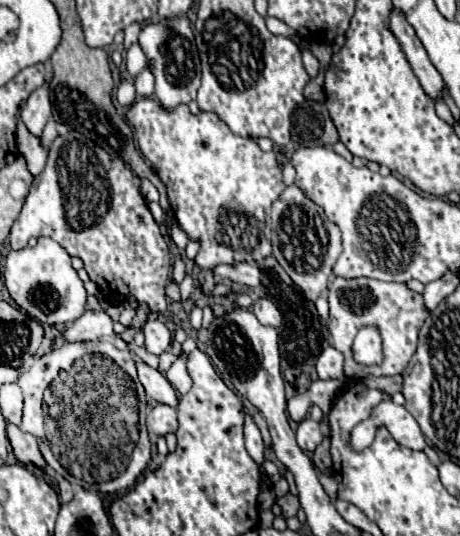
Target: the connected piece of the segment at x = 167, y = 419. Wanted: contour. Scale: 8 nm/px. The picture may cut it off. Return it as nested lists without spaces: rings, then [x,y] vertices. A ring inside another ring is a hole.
[[[159,404],[157,408],[151,408],[147,414],[147,428],[155,436],[167,436],[175,432],[179,426],[177,422],[177,410],[169,408],[165,404]]]

